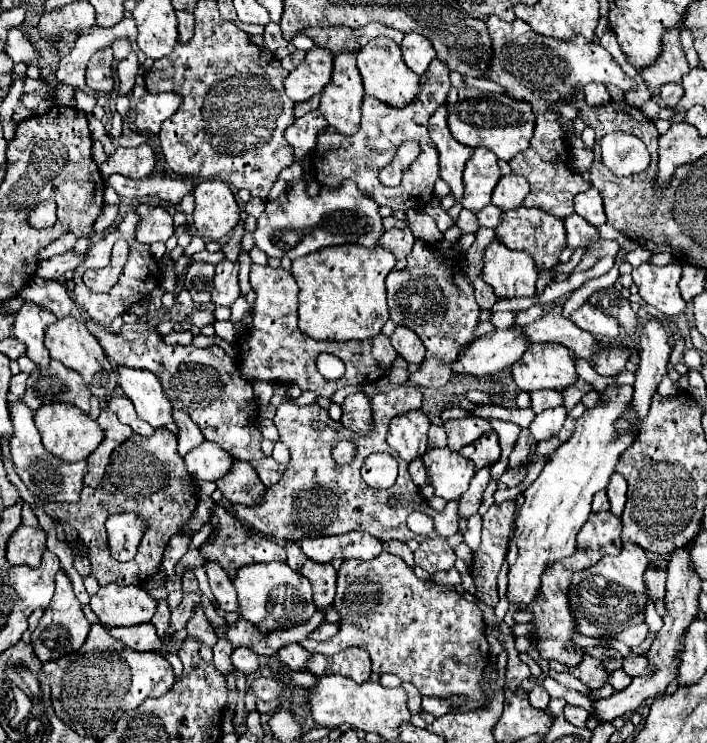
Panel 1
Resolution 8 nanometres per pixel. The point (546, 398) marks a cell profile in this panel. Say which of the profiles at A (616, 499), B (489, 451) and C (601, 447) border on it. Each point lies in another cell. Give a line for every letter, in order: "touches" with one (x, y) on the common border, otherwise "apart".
A: apart
B: apart
C: apart

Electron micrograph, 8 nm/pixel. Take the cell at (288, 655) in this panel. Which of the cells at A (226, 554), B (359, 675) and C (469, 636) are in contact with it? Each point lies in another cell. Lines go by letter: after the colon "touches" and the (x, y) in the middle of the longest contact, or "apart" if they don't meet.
A: apart
B: touches (308, 661)
C: touches (306, 648)

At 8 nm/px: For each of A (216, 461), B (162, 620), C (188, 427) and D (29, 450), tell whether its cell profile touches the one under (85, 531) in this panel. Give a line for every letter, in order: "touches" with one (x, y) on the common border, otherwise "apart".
A: touches (187, 471)
B: apart
C: touches (177, 447)
D: touches (68, 501)

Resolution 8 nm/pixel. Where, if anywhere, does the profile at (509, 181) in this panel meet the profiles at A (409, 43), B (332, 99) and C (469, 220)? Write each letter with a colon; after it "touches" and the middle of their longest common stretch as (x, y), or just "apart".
A: apart
B: apart
C: apart

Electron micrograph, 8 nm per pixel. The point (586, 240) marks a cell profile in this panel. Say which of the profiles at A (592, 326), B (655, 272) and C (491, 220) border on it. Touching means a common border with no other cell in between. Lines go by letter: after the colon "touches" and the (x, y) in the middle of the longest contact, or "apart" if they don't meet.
A: apart
B: apart
C: apart

